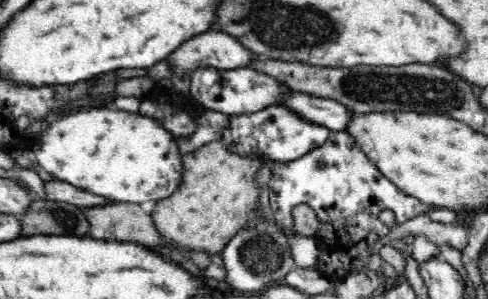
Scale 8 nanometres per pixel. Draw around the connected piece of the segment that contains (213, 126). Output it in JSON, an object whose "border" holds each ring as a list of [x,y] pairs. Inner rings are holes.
{"border":[[[205,110],[203,116],[197,120],[197,130],[193,130],[193,138],[191,140],[179,140],[179,148],[181,154],[187,152],[195,152],[197,148],[211,144],[215,140],[227,138],[229,136],[229,128],[231,128],[231,118],[225,116],[223,112],[215,112],[215,110]]]}

